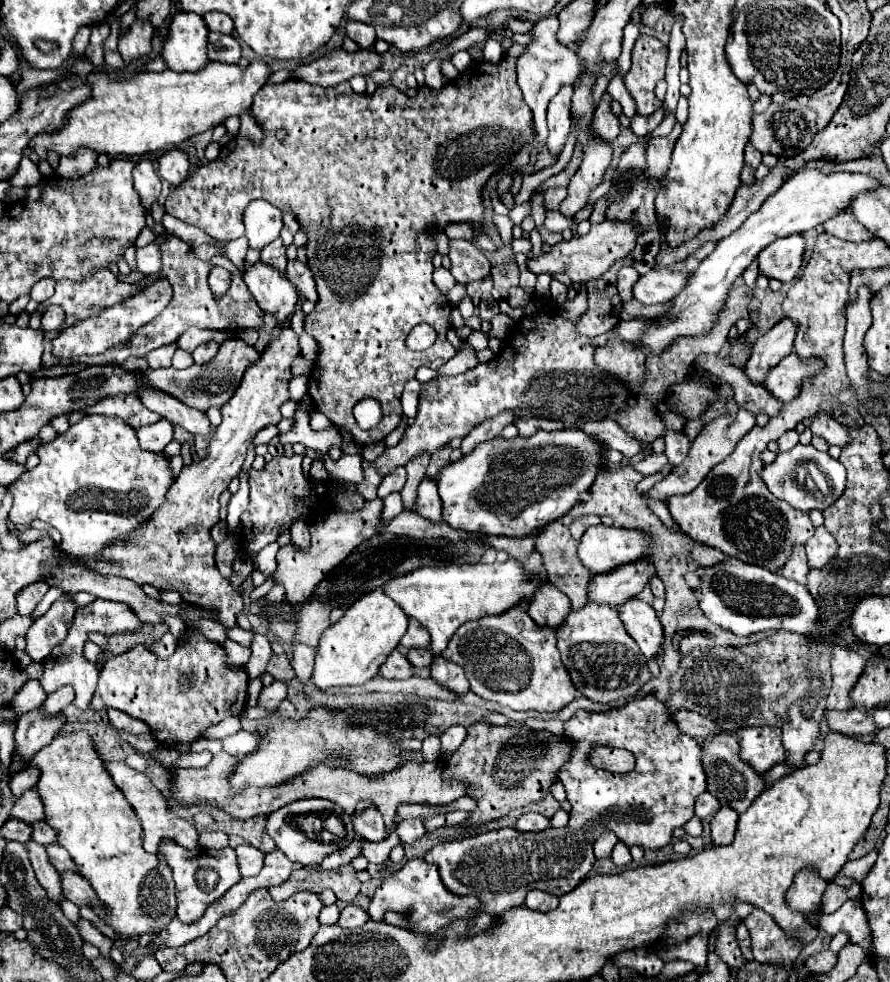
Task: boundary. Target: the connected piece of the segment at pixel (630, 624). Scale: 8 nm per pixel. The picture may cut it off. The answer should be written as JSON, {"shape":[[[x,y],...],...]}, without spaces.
{"shape":[[[633,598],[621,604],[619,616],[625,630],[637,642],[641,652],[647,658],[653,658],[661,650],[661,642],[663,642],[663,628],[653,606],[649,606],[639,598]]]}

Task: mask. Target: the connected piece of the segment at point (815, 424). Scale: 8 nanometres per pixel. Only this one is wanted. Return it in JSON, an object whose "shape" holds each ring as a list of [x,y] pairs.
{"shape":[[[819,412],[813,422],[811,422],[811,432],[815,436],[821,436],[827,440],[827,444],[837,444],[837,446],[845,446],[849,442],[849,436],[845,432],[845,428],[827,412]]]}

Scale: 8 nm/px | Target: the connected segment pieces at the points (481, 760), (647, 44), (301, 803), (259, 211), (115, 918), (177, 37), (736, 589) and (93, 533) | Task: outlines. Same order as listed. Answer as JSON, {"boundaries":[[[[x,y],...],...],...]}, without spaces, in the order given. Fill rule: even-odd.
{"boundaries":[[[[475,724],[469,726],[467,738],[457,748],[457,752],[445,762],[445,776],[455,776],[457,780],[467,780],[471,784],[469,796],[477,800],[477,808],[471,812],[471,818],[465,824],[483,824],[507,816],[509,812],[529,806],[541,800],[549,786],[557,780],[559,768],[569,760],[569,744],[561,736],[551,736],[549,732],[533,732],[527,726],[487,726]]],[[[641,34],[633,48],[631,68],[623,82],[637,104],[637,114],[651,116],[663,102],[655,96],[655,84],[665,78],[667,65],[667,46],[655,36]]],[[[309,798],[309,800],[297,800],[297,802],[291,802],[275,812],[271,812],[267,816],[267,834],[275,840],[277,848],[293,862],[301,862],[305,866],[309,864],[319,864],[325,856],[333,854],[335,850],[341,850],[341,848],[347,848],[353,838],[355,838],[355,832],[353,832],[353,824],[349,820],[349,816],[341,814],[341,820],[343,820],[343,826],[345,826],[345,838],[337,838],[333,834],[329,834],[325,828],[323,828],[323,818],[327,812],[341,812],[341,808],[329,800],[323,800],[323,798]]],[[[253,200],[245,208],[245,236],[249,240],[249,248],[263,250],[271,244],[283,228],[281,210],[265,200]]],[[[71,734],[71,736],[55,736],[55,740],[41,748],[29,764],[41,768],[41,778],[37,782],[37,790],[45,804],[47,824],[57,832],[59,844],[69,850],[71,860],[77,866],[77,872],[85,876],[99,900],[99,906],[91,906],[93,912],[117,932],[119,938],[139,938],[147,932],[153,932],[153,938],[159,936],[163,928],[175,918],[177,898],[173,884],[173,870],[163,864],[155,854],[143,850],[143,830],[141,824],[125,800],[121,790],[113,784],[111,776],[105,772],[103,762],[99,760],[93,742],[87,734]]],[[[193,12],[173,16],[169,36],[163,46],[163,58],[175,72],[197,72],[209,64],[207,56],[209,28],[205,20]]],[[[727,558],[705,568],[701,576],[699,606],[703,614],[723,630],[735,636],[751,636],[765,630],[789,630],[797,634],[819,634],[825,622],[817,616],[817,604],[809,590],[795,580],[773,574],[765,568],[745,564],[737,558]]],[[[85,416],[79,424],[59,434],[53,442],[41,444],[37,454],[41,458],[39,466],[23,472],[9,486],[15,498],[9,520],[13,524],[29,524],[37,518],[55,526],[61,532],[61,546],[73,556],[95,556],[109,542],[127,538],[153,514],[157,506],[161,506],[167,488],[173,484],[169,458],[165,454],[145,452],[139,446],[135,430],[117,416]]]]}

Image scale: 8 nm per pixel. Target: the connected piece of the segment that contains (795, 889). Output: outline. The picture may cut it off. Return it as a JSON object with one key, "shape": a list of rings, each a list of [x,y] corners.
{"shape":[[[805,868],[805,872],[797,872],[785,900],[789,900],[789,908],[793,908],[793,912],[817,914],[821,910],[826,887],[827,882],[821,880],[817,872],[809,872],[809,868]]]}

